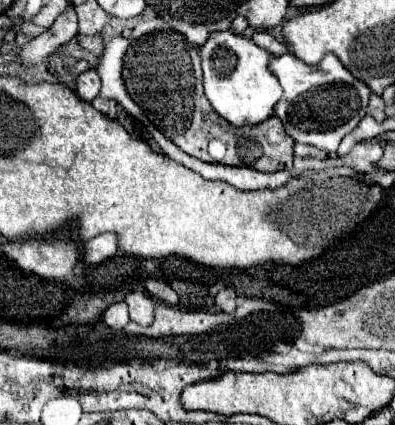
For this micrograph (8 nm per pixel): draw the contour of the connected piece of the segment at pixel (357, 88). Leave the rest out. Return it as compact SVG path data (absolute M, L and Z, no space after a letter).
M287 52L283 56L273 56L269 70L277 76L283 88L283 98L273 108L273 114L283 120L285 130L299 144L309 144L323 152L335 152L341 138L367 114L369 88L353 78L333 54L317 66L307 66L303 60L297 60L297 56Z

